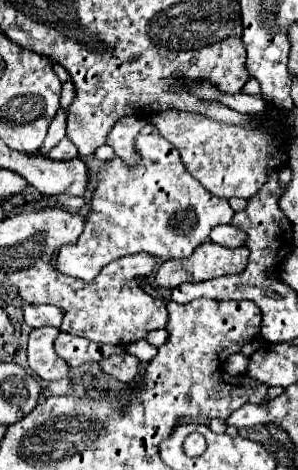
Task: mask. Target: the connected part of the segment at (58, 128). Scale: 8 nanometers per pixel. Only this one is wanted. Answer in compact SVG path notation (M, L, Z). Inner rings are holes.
M59 110L57 116L53 118L51 126L49 126L49 134L47 134L45 142L43 142L43 148L39 148L37 154L47 156L47 152L49 152L51 148L55 148L55 146L65 138L65 126L67 126L67 116L63 114L63 110Z

